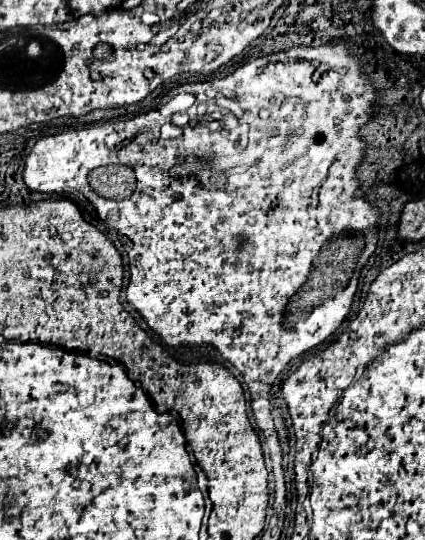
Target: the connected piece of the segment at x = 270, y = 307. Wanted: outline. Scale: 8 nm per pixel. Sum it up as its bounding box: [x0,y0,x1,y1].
[22,43,380,504]

